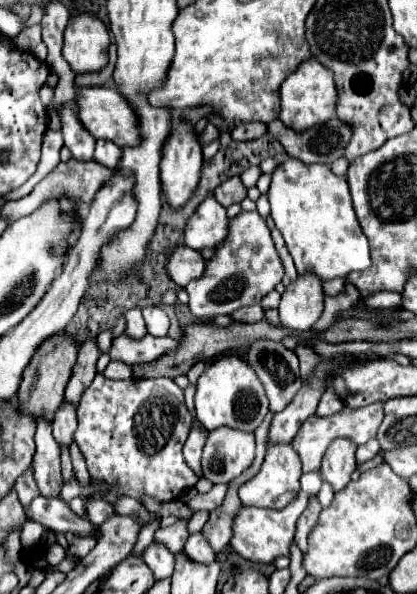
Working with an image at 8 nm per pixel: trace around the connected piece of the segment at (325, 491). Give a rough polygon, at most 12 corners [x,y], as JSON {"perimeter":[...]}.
{"perimeter":[[323,482],[317,494],[322,507],[331,504],[335,493],[330,484]]}

